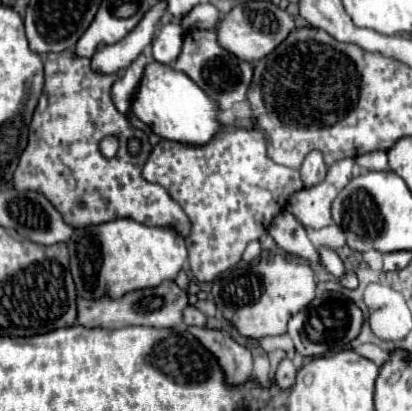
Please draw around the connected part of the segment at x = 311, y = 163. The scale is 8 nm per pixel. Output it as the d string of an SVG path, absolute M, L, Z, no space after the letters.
M314 150L306 156L306 160L302 162L302 168L300 168L300 176L302 176L304 188L316 186L326 176L326 164L324 164L320 152Z

